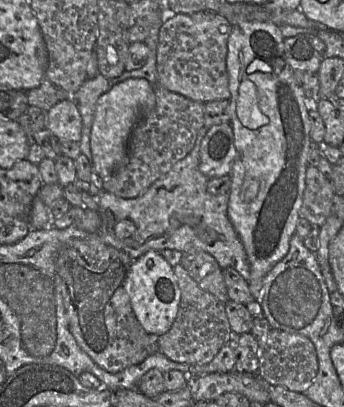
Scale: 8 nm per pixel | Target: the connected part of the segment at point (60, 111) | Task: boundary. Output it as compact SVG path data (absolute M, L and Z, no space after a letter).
M63 99L47 111L46 128L59 140L79 142L82 118L72 99Z

